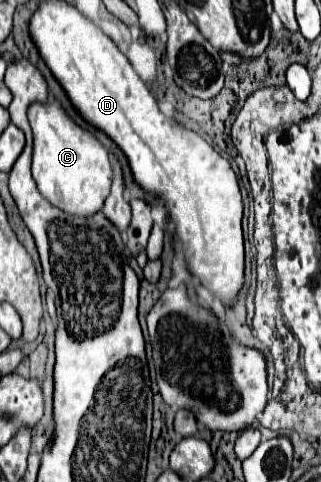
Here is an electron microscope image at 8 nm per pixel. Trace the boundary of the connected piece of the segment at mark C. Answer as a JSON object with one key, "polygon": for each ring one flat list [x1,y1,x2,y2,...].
{"polygon":[[50,98,46,104,32,104,28,118,34,132,32,176,42,196,52,206,58,206,74,216,100,212,112,186,112,168,106,148,94,134,82,130,74,120,70,120,54,98]]}

